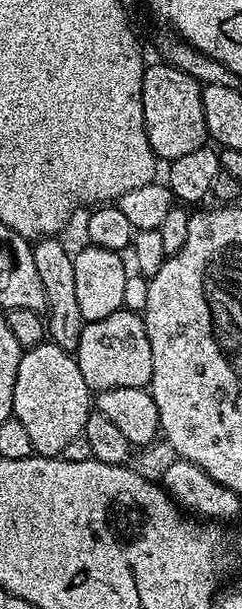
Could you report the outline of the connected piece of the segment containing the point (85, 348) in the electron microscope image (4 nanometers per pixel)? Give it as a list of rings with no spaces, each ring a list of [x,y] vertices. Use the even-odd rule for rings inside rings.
[[[123,310],[108,314],[108,318],[83,323],[76,359],[80,366],[80,374],[84,374],[84,382],[88,382],[91,393],[116,390],[120,386],[147,387],[152,378],[152,346],[148,342],[145,319],[139,313]]]

